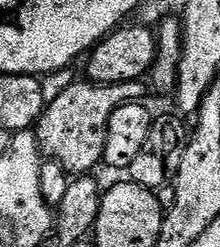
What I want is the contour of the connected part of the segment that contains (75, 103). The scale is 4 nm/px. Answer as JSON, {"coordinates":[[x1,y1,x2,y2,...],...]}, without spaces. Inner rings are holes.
{"coordinates":[[82,81,82,83,73,83,70,87,63,88,54,99,52,96,46,102,45,112,37,119,35,134,42,156,46,160,58,163,66,175,70,177,90,174,94,170,92,167,98,166,100,168,105,157,107,121,111,117,111,113,115,113,115,109,119,109,119,105,124,103,144,100,146,98,144,96,144,86,146,87,146,84,141,81,135,83,112,83,111,85]]}

